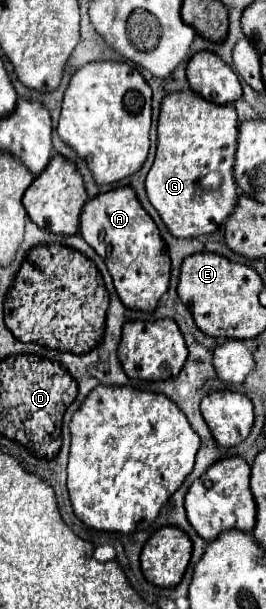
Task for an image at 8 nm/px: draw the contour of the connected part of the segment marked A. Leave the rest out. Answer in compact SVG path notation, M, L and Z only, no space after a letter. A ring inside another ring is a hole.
M118 187L90 199L80 215L80 235L100 257L104 257L114 287L130 309L152 311L170 283L170 257L152 217L140 205L132 187ZM112 245L108 253L106 247Z

